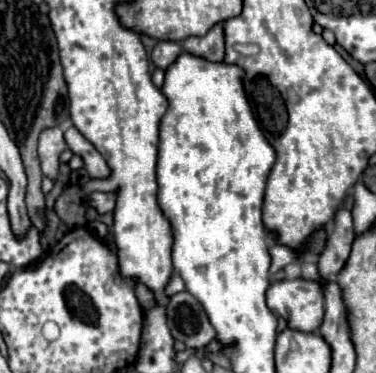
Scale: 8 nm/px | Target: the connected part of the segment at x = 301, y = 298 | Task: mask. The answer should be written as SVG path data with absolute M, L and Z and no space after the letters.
M283 280L267 290L267 306L289 322L289 328L313 332L323 322L323 284L315 280Z

